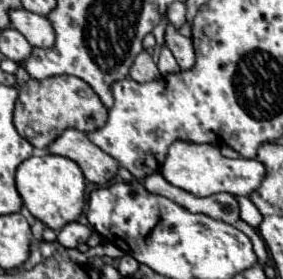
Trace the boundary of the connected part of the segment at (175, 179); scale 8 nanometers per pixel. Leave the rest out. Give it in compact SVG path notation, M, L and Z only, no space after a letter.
M177 139L175 143L171 143L167 151L167 159L161 167L161 173L171 185L195 197L207 197L207 195L215 195L221 191L231 193L231 195L249 195L263 181L265 167L255 159L223 157L217 145L199 145L199 143L187 143L183 139Z

